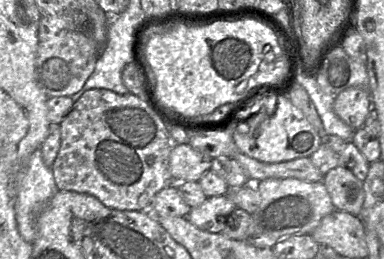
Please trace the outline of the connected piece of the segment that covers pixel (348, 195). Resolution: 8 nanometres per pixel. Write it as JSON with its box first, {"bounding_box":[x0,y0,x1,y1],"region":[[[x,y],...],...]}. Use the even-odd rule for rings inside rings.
{"bounding_box":[323,166,365,216],"region":[[[342,166],[331,169],[323,176],[323,183],[335,211],[344,211],[355,216],[359,216],[365,198],[363,182]]]}

